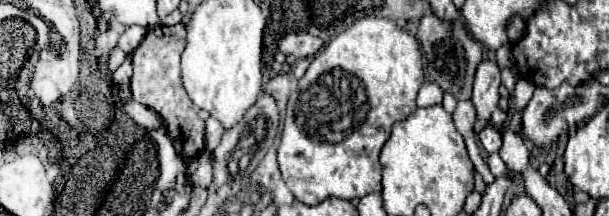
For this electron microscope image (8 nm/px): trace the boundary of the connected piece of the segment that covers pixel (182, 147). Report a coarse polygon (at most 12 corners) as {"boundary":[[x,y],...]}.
{"boundary":[[185,25],[151,29],[133,53],[133,99],[157,111],[175,151],[205,149],[181,83]]}

